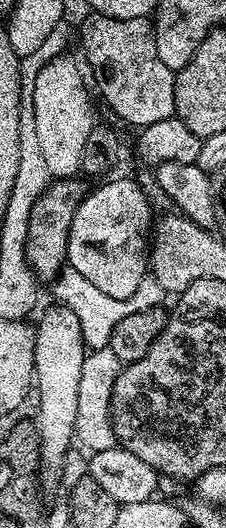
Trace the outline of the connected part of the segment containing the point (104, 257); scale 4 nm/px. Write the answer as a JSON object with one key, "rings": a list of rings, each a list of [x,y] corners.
{"rings":[[[115,178],[101,181],[97,190],[89,189],[78,204],[68,233],[66,262],[71,269],[86,276],[105,298],[126,300],[138,292],[138,284],[142,284],[150,270],[154,207],[139,181]]]}

